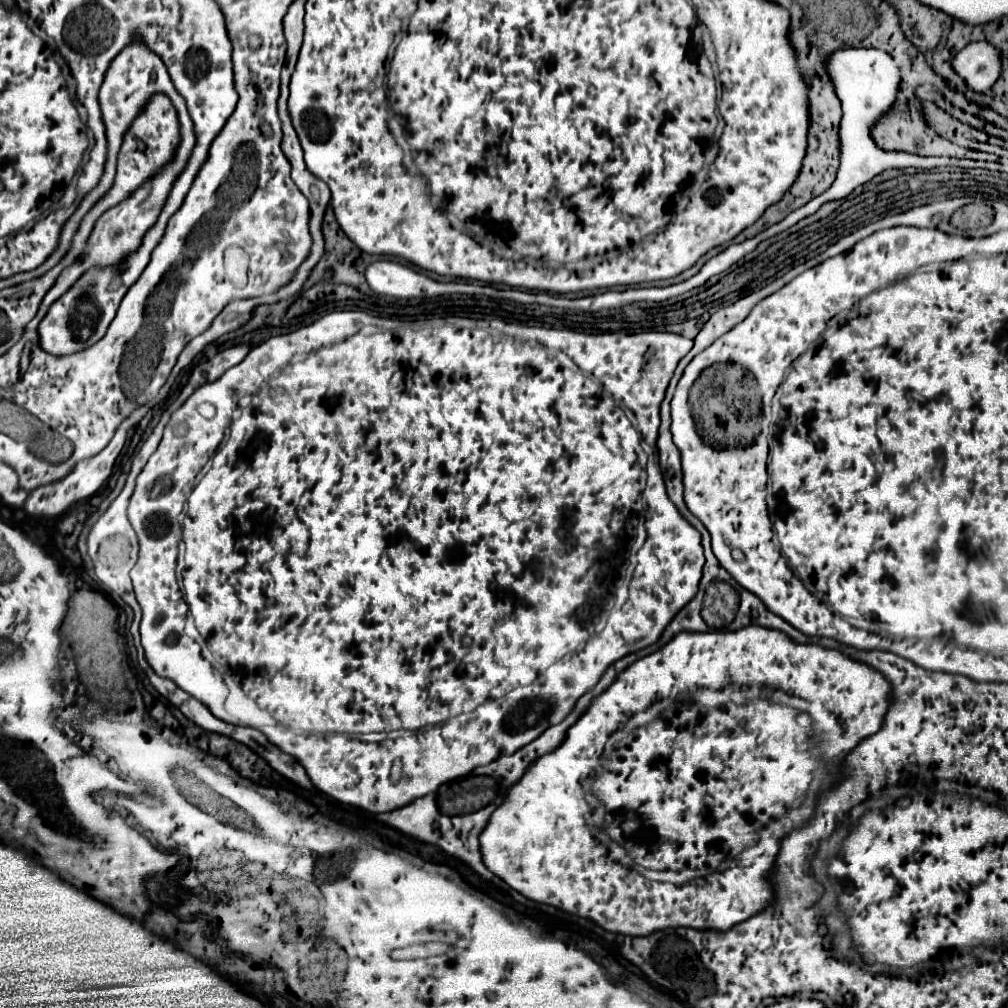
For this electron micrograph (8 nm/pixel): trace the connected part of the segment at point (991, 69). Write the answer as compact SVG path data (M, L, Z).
M986 40L970 42L968 48L958 52L952 66L968 82L968 86L972 86L976 92L984 92L984 88L992 88L1000 78L1000 50Z

